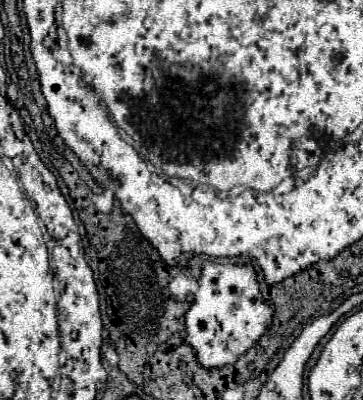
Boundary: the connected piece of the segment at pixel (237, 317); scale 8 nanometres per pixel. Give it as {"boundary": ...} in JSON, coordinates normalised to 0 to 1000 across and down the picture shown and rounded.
{"boundary":[[[562,658],[545,693],[545,728],[512,778],[512,858],[534,873],[540,903],[562,923],[617,918],[656,903],[694,863],[716,853],[749,813],[755,763],[716,738],[705,678],[694,663]]]}

